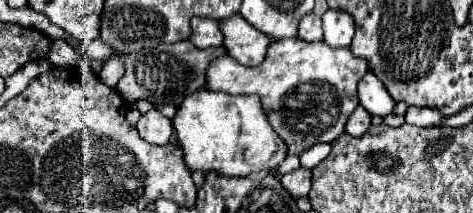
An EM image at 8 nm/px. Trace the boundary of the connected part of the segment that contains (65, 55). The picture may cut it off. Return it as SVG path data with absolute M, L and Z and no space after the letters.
M53 40L51 52L49 52L49 62L55 64L55 66L61 66L61 68L67 68L67 66L73 66L73 64L81 64L83 60L77 58L75 50L67 42Z

